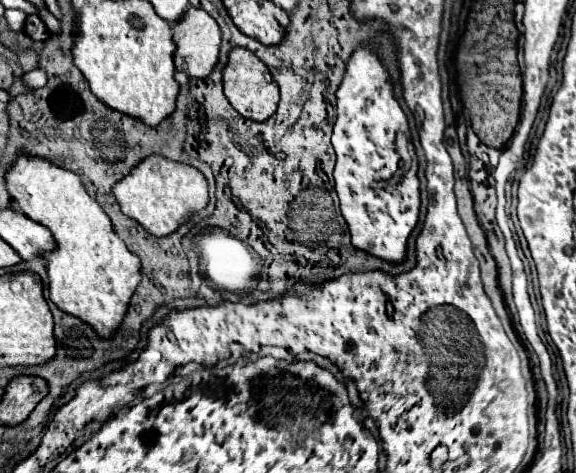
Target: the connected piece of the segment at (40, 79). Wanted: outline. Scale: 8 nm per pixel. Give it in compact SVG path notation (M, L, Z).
M36 68L28 73L24 73L22 76L23 81L27 87L31 89L37 89L37 87L43 87L47 83L46 73L39 68Z

